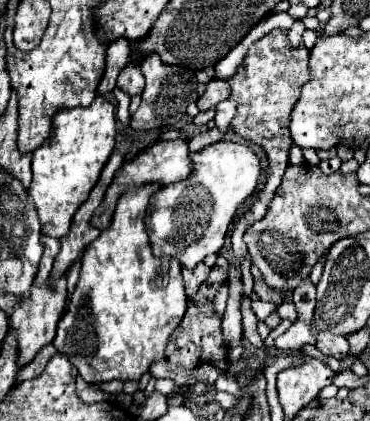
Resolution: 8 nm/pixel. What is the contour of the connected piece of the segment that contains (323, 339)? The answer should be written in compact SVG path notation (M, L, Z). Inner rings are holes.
M314 320L311 322L311 329L317 337L316 347L324 355L335 357L338 360L342 360L348 356L349 343L345 336L334 335L329 331L318 332Z

